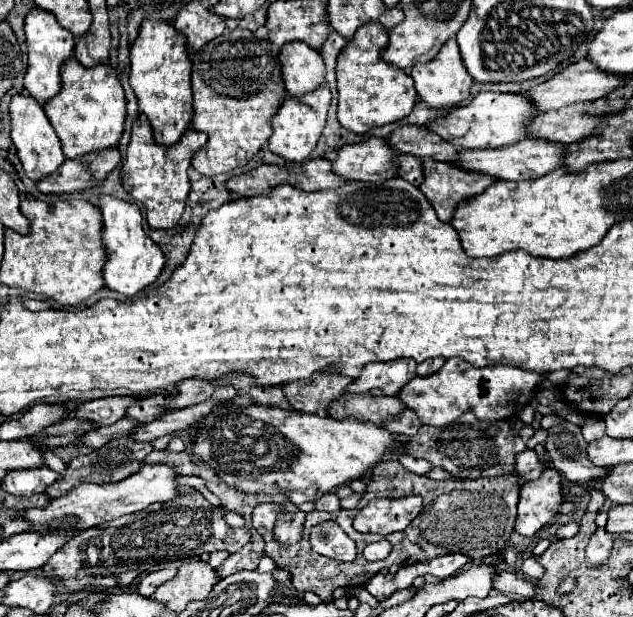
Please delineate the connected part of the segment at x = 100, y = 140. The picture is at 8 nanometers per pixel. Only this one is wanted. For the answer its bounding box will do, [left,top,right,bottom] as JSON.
[43,57,127,159]

